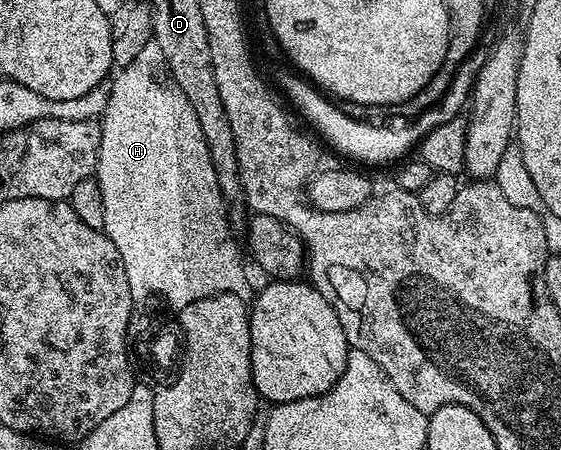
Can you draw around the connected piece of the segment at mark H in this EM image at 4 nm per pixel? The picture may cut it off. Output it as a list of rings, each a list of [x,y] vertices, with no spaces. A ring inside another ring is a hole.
[[[155,41],[148,42],[134,61],[130,61],[125,67],[119,68],[111,80],[110,101],[106,105],[100,125],[100,152],[96,162],[94,178],[102,191],[102,209],[104,210],[103,232],[110,241],[114,241],[114,249],[122,257],[122,265],[126,269],[126,281],[130,281],[130,293],[133,300],[152,299],[157,295],[164,303],[169,303],[173,309],[179,309],[197,303],[200,299],[208,299],[211,295],[243,292],[248,279],[244,276],[244,263],[240,260],[240,251],[236,248],[234,240],[228,236],[228,215],[224,212],[226,200],[220,194],[218,177],[214,173],[214,161],[210,157],[210,149],[206,145],[206,137],[202,137],[202,125],[198,125],[198,117],[190,101],[171,82],[162,80],[156,76],[155,63],[161,62],[160,50]]]

